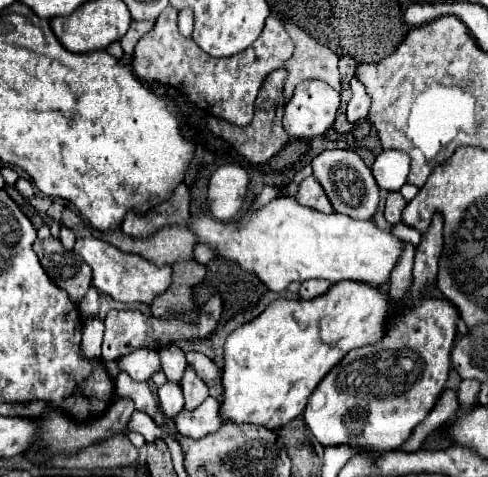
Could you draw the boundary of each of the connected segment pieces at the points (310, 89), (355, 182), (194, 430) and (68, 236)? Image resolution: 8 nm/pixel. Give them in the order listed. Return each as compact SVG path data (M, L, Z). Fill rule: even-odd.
M310 80L310 82L300 82L298 88L294 90L292 100L286 104L286 114L284 114L284 126L294 138L314 138L322 136L336 118L336 110L340 106L340 94L326 86L326 82Z
M324 150L320 156L312 160L314 176L322 184L326 196L330 198L330 204L334 212L346 214L356 220L370 220L378 208L380 196L378 196L378 184L370 172L370 168L364 164L364 160L350 150Z
M206 398L198 408L186 410L182 408L174 416L174 428L190 438L202 438L206 434L212 434L222 424L222 418L218 414L218 400Z
M62 226L60 228L60 242L62 243L62 246L66 248L66 251L72 251L74 244L76 242L76 236L74 236L74 232L68 228L68 226Z

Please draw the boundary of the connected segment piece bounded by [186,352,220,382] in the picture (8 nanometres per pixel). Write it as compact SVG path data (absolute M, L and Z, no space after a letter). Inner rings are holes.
M188 352L188 354L186 354L186 360L188 360L188 364L194 366L194 370L198 370L198 376L204 378L206 382L220 380L220 370L218 370L216 364L214 364L210 358L206 358L204 354L200 354L200 352Z

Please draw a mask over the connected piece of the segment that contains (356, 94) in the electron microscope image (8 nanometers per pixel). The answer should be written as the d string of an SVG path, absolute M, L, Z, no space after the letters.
M352 78L352 80L350 80L350 86L352 86L352 100L348 102L346 116L348 116L348 122L354 124L354 122L364 120L364 118L368 116L368 110L370 110L370 96L366 94L364 84L362 84L358 78Z

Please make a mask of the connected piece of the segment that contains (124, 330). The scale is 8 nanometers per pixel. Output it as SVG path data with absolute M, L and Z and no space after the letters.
M214 296L210 302L206 302L206 306L200 308L200 322L198 326L176 320L176 318L156 318L156 316L146 316L140 310L110 310L104 318L106 324L106 332L104 332L104 344L102 344L102 358L104 360L118 360L120 356L126 356L134 350L140 348L152 348L158 350L160 346L172 344L176 340L202 340L208 338L220 320L222 314L222 300L218 296Z

